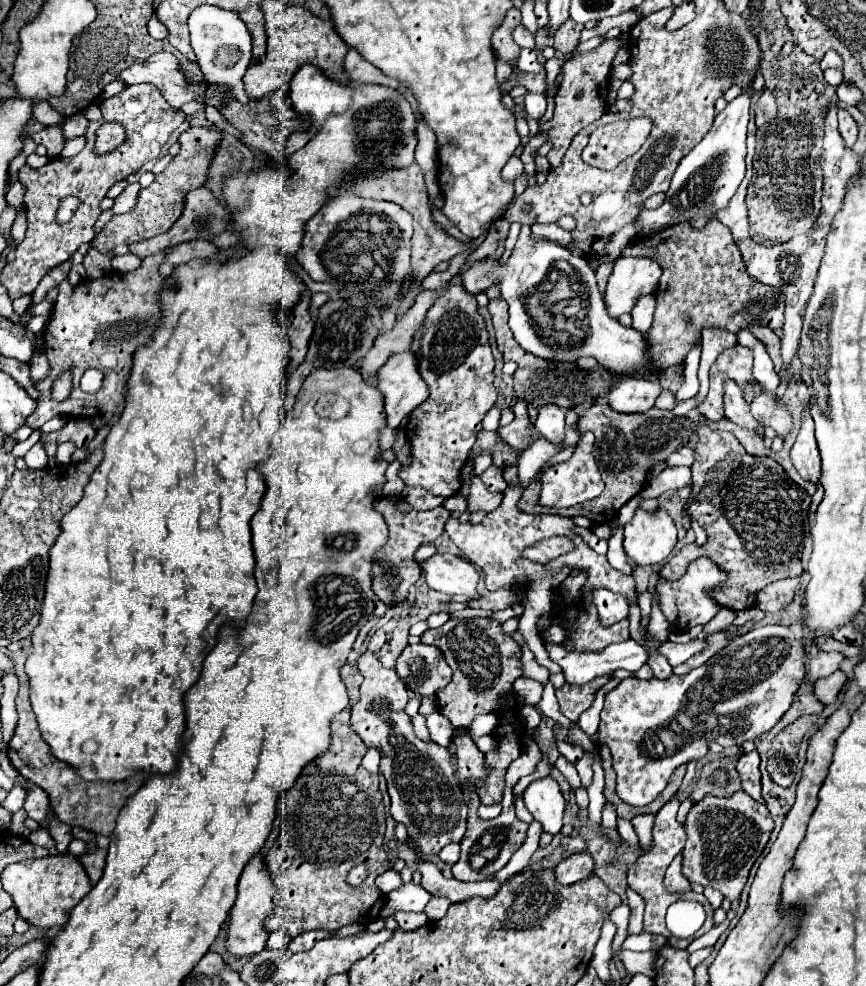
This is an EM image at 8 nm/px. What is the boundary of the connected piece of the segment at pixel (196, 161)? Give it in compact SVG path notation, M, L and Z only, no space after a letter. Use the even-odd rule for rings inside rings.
M188 129L188 131L184 131L178 137L180 153L168 163L168 167L160 175L156 175L156 179L150 187L140 191L136 209L128 215L112 217L102 227L102 231L92 239L90 245L94 249L98 249L100 253L110 253L116 245L130 245L134 241L144 241L148 237L156 237L156 235L168 231L184 211L186 193L192 189L198 189L206 183L208 169L210 169L210 163L216 155L216 147L220 141L222 141L222 133L218 129Z

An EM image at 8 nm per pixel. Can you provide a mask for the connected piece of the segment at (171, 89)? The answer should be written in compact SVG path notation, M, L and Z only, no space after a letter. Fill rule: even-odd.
M166 51L154 53L150 55L150 59L130 65L128 69L120 71L118 79L122 79L126 85L134 83L156 85L164 99L176 109L188 101L194 101L196 95L202 95L200 87L190 83L188 77L178 69L176 57Z

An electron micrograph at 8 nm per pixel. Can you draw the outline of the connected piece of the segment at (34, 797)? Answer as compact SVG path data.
M18 779L18 783L26 789L26 803L24 809L28 813L30 819L34 821L48 821L48 813L50 813L50 801L48 795L36 787L34 783L28 783L28 779Z

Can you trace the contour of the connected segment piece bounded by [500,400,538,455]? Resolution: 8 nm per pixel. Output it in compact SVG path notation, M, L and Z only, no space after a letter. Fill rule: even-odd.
M517 401L513 407L513 412L513 421L510 425L502 427L500 435L502 435L504 443L510 445L516 455L520 455L520 451L530 447L538 439L538 435L536 435L536 429L530 425L526 401Z

